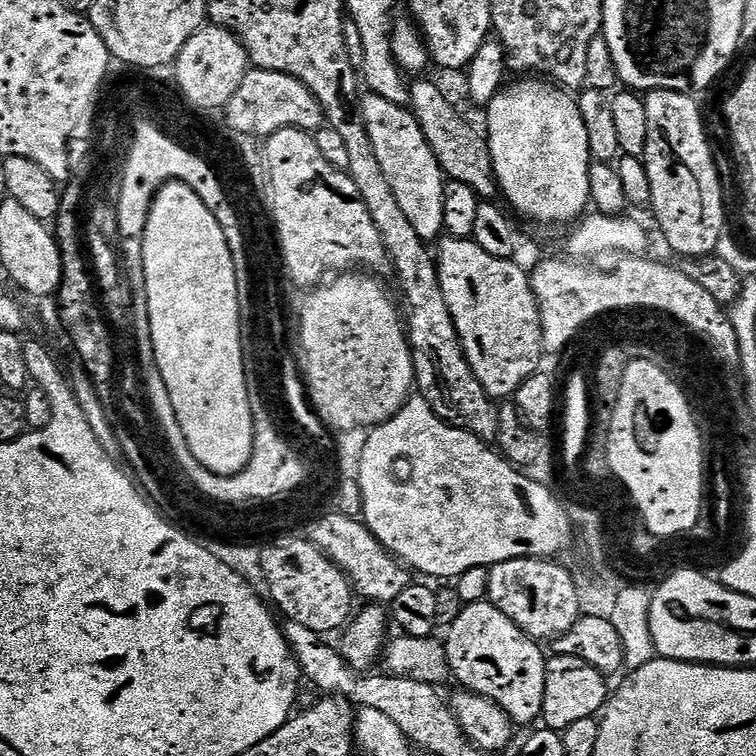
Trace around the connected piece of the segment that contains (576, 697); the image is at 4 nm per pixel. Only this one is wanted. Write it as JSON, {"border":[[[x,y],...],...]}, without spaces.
{"border":[[[549,655],[544,666],[544,693],[540,711],[543,727],[564,734],[567,728],[590,719],[595,712],[597,715],[608,703],[610,695],[610,687],[604,680],[607,680],[605,673],[590,666],[590,662],[581,656]]]}

